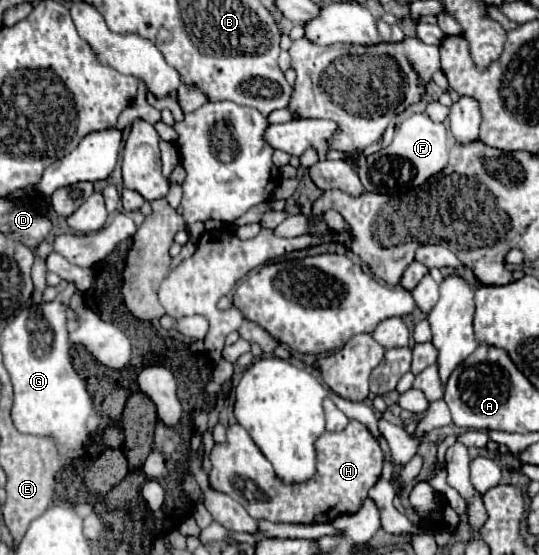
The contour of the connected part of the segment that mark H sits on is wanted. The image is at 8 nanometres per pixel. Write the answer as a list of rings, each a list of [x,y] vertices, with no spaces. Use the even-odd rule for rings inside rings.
[[[349,420],[347,428],[341,432],[325,432],[317,444],[317,474],[309,482],[303,484],[283,484],[275,472],[271,462],[261,454],[251,436],[239,424],[229,426],[227,442],[215,444],[211,458],[211,474],[209,484],[213,490],[223,492],[237,500],[253,518],[267,518],[271,522],[291,522],[291,524],[315,524],[315,522],[331,522],[341,514],[355,514],[361,508],[361,502],[367,498],[369,488],[379,480],[383,468],[383,452],[371,432],[357,420]]]

